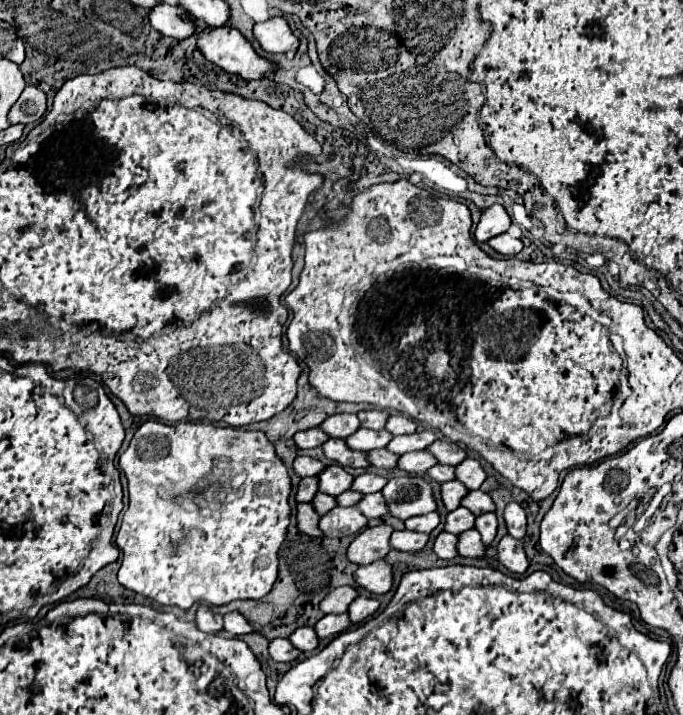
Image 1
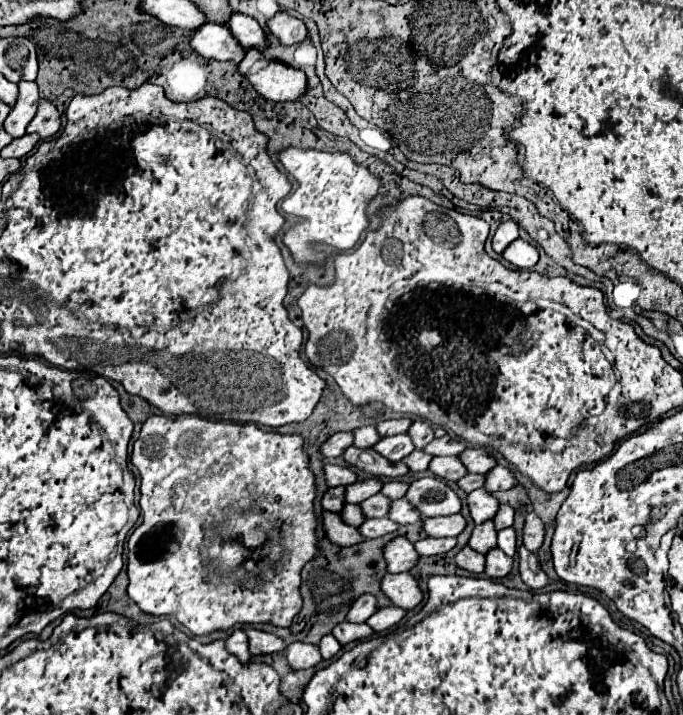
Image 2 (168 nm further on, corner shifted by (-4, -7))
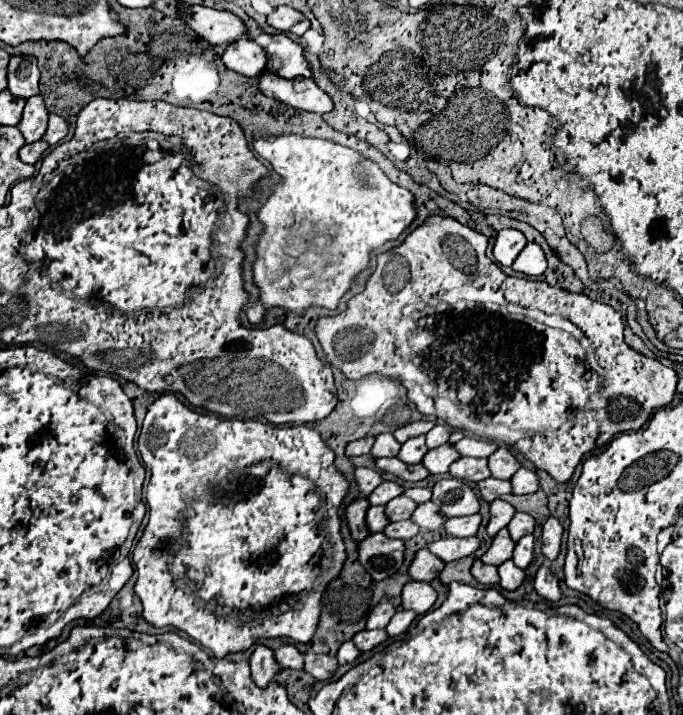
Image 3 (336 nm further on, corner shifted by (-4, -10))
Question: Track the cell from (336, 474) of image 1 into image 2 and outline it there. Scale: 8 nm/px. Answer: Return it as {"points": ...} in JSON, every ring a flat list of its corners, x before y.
{"points":[[364,479,358,481,350,487,346,487,346,503,362,503,366,501,366,497,376,495,382,489,382,481,380,479]]}

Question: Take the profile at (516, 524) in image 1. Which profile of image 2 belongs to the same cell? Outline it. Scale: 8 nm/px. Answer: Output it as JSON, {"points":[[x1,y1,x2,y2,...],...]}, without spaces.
{"points":[[536,513,526,515,526,525,524,525,524,545,530,551,538,551,544,543,544,523]]}

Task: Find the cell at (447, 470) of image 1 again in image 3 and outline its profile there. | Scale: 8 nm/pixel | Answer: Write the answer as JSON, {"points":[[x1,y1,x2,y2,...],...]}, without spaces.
{"points":[[496,478,480,480,480,482,478,482,478,490,480,490,482,500,486,500,486,502,492,502,492,500,496,500,496,498,512,492,508,480,496,480]]}

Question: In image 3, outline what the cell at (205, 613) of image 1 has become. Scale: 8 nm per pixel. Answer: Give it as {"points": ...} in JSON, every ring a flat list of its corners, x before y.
{"points":[[258,644,254,648,248,662,250,662,254,684,258,684,262,688,266,688,266,684,270,684,274,680,274,674,280,670,280,666,274,660,272,650,268,646,262,646,262,644]]}

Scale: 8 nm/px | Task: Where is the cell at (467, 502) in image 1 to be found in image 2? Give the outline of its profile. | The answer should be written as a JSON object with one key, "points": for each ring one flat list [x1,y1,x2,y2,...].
{"points":[[500,505,496,517,494,517,496,529,506,529,514,525,514,509,510,505]]}

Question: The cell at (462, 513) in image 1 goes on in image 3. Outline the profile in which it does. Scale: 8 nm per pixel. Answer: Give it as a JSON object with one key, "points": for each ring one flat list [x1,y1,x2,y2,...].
{"points":[[502,528,502,530,492,538,492,544,488,546,486,554,484,554,480,560,486,562,486,564,498,566,498,564,502,564,504,560,510,558,510,552,512,552,512,550,514,550,514,542,510,540,508,530]]}

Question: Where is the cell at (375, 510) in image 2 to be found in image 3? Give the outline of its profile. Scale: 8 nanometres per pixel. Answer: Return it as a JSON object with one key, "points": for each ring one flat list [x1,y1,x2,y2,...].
{"points":[[396,496,396,498,392,498,392,500,384,506,384,510,386,510,388,520,396,522,396,520,408,520,410,514,412,514,412,510,414,510,416,506,418,506,418,504,412,502,410,498,406,498,406,496]]}

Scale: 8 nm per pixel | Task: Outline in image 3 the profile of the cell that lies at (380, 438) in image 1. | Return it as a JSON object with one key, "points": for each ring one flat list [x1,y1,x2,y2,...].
{"points":[[414,436,414,438,408,438,400,446,400,452,396,454,396,458,402,460,404,464,418,464,426,452,428,452,428,448,424,442,424,436]]}

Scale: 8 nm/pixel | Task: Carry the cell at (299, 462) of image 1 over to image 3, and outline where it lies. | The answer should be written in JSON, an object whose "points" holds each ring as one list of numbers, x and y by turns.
{"points":[[354,468,354,482,358,484,360,494,368,496,382,482,382,476,374,468]]}

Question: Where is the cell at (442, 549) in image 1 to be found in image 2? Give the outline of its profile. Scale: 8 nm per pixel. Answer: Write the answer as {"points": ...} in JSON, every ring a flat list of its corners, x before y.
{"points":[[464,547,458,555,456,555,456,563,458,567,474,573,474,575,480,575,484,573,484,567,486,567,486,557,482,553,476,553,474,549,470,547]]}

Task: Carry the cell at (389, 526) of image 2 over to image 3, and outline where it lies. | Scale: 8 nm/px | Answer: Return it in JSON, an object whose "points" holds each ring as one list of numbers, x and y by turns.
{"points":[[404,520,404,522,390,522,382,532,388,536,388,538,400,538,400,540,408,540,412,538,420,528,410,522,410,520]]}

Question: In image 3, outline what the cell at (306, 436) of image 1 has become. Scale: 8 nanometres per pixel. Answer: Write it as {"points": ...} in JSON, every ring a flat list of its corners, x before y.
{"points":[[374,436,370,438,360,438,360,440,354,440,350,444,346,444,346,456,352,458,352,456,362,456,362,454,368,454,370,448,374,444]]}

